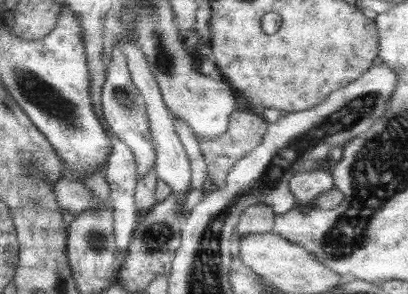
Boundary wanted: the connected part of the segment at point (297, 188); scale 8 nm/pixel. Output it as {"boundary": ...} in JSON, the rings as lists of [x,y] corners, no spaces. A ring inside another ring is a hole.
{"boundary":[[[326,169],[299,171],[292,174],[288,188],[293,193],[297,205],[313,203],[315,198],[324,191],[335,188],[334,177]]]}

